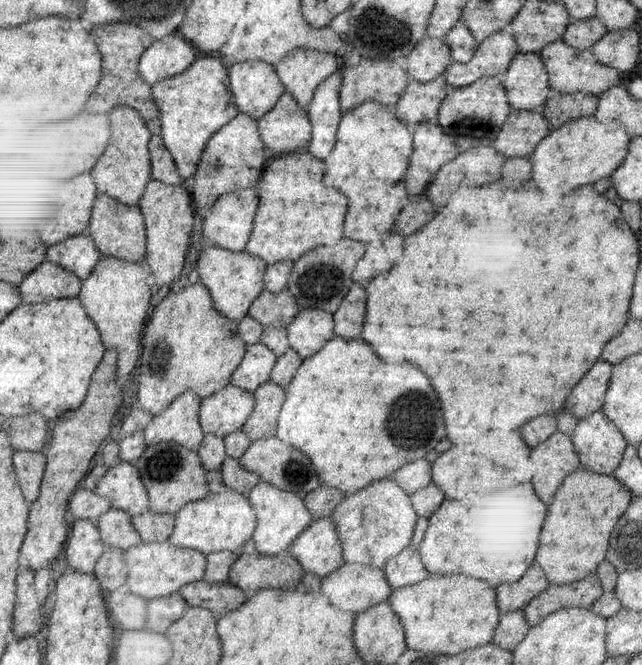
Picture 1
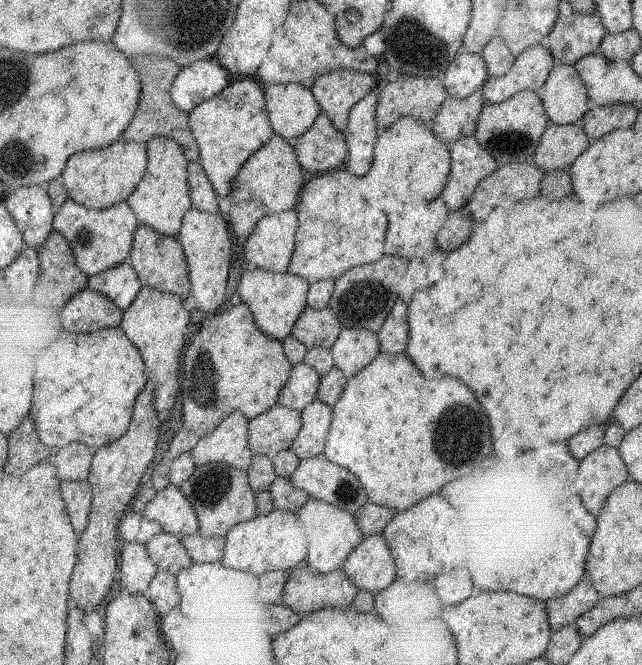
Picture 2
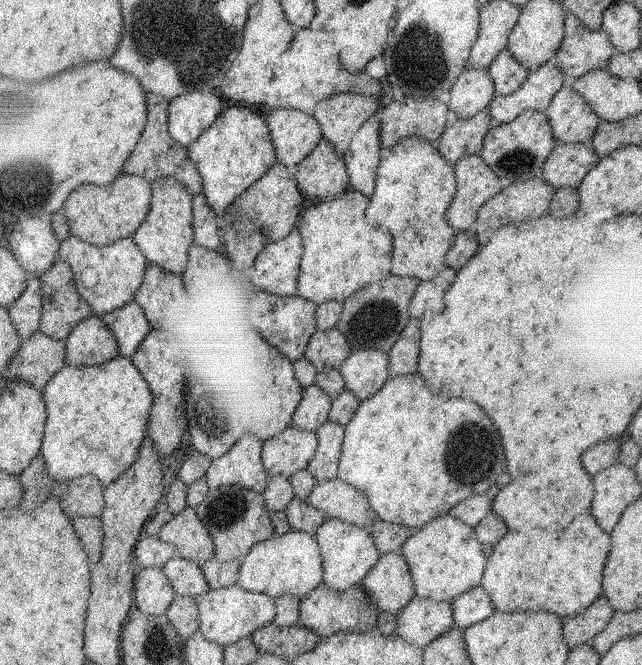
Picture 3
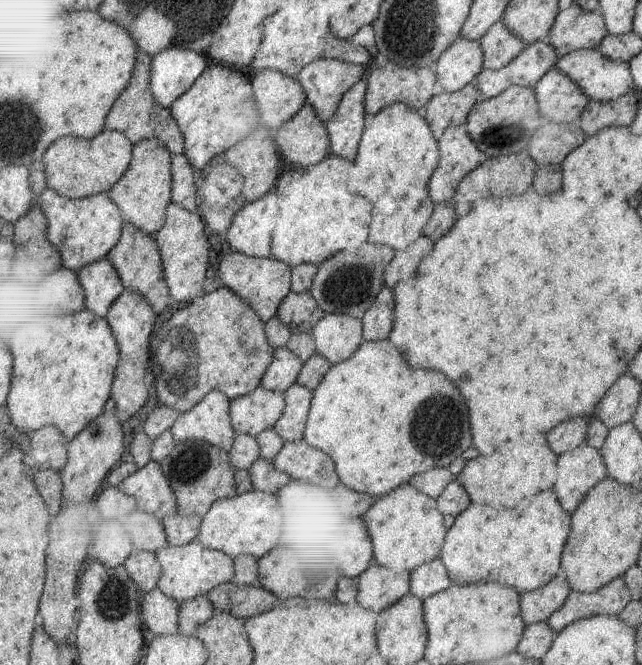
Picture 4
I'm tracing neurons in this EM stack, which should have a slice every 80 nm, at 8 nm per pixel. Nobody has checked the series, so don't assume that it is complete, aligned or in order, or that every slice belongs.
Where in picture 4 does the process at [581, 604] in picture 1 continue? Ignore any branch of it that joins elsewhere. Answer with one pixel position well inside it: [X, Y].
[609, 600]

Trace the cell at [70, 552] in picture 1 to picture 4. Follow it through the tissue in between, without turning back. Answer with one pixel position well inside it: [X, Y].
[113, 544]

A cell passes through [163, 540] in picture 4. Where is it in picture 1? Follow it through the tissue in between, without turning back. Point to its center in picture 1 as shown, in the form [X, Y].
[117, 529]

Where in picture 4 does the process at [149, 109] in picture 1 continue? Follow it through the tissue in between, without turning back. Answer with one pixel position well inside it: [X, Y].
[137, 114]

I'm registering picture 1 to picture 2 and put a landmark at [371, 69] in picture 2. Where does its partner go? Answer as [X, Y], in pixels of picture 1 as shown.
[333, 48]

